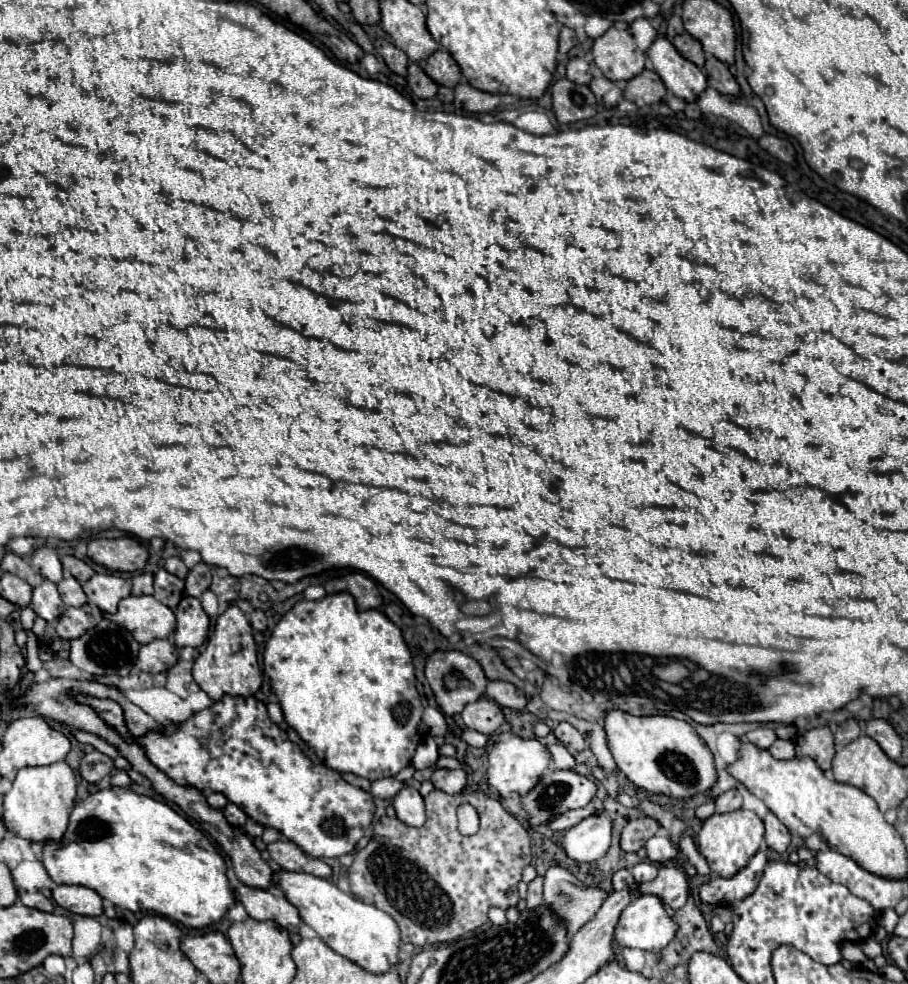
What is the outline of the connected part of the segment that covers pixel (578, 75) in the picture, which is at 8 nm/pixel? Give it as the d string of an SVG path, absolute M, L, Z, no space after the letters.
M571 58L567 62L567 78L575 84L589 84L591 82L591 68L585 58Z

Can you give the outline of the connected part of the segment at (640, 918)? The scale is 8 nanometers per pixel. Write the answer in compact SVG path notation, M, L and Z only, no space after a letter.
M641 894L635 902L631 902L619 918L617 930L615 930L615 944L617 946L629 946L629 948L641 948L641 950L663 950L677 934L679 926L671 918L671 910L663 904L663 900L655 894Z

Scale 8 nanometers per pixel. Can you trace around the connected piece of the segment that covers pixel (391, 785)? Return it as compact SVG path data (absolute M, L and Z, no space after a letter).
M383 778L383 780L375 780L373 784L371 784L371 794L375 796L375 798L393 798L401 788L403 788L405 784L403 782L399 782L397 778Z

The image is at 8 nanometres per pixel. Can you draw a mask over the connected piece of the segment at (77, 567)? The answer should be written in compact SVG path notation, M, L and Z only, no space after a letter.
M61 556L61 562L63 562L63 568L69 570L69 574L75 576L81 584L85 584L95 574L95 570L87 562L83 562L75 556Z

